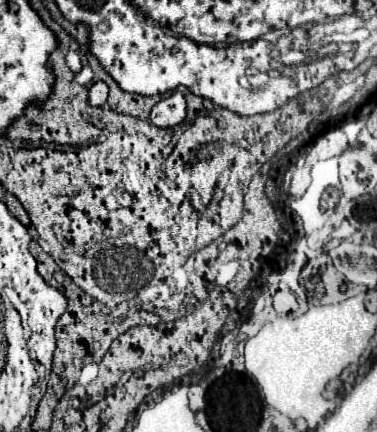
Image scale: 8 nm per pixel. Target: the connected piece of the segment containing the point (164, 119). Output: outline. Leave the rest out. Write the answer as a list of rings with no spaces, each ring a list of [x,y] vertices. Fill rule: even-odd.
[[[173,93],[167,99],[161,99],[151,110],[149,121],[157,127],[173,127],[185,119],[187,103],[183,93]]]

